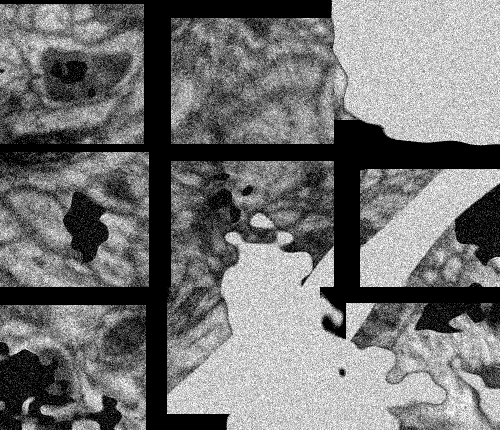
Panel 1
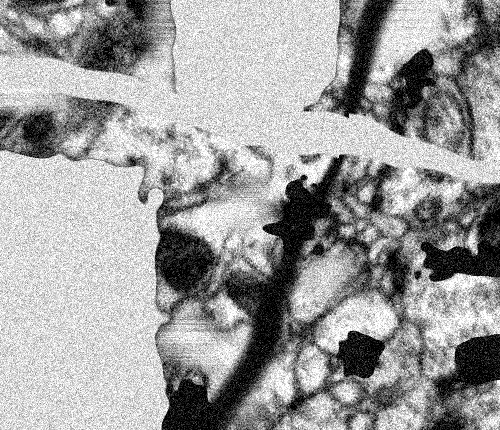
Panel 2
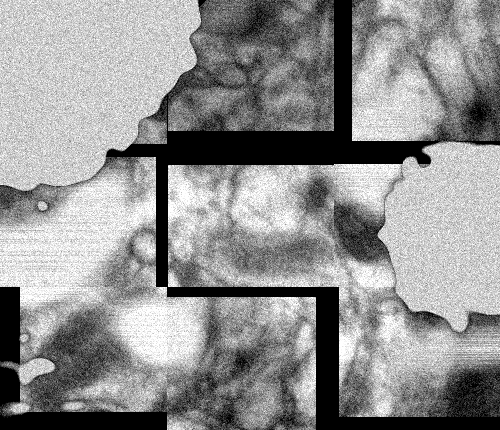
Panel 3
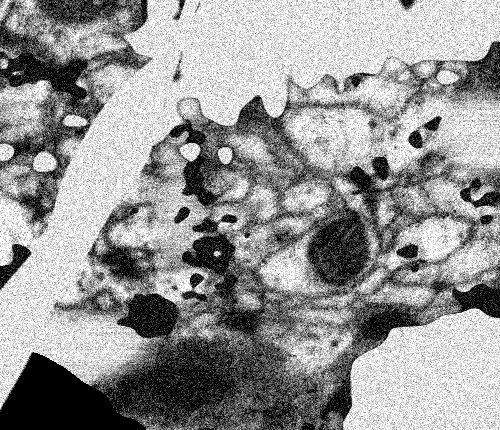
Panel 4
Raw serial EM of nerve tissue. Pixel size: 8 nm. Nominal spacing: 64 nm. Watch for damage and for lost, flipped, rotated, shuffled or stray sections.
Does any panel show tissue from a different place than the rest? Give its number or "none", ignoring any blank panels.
1

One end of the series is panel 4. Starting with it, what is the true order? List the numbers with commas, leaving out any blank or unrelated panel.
4, 3, 2

